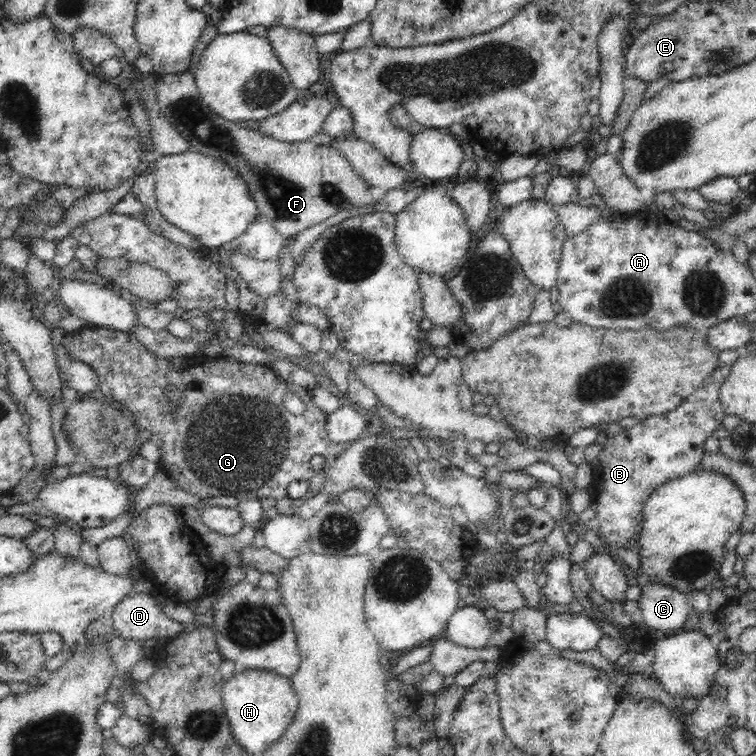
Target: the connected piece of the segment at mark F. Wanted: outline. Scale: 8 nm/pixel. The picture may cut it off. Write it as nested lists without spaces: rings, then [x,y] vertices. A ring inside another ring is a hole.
[[[188,70],[177,75],[158,75],[156,93],[162,117],[174,125],[176,131],[190,143],[192,150],[206,156],[220,158],[239,172],[260,214],[272,221],[278,233],[289,241],[300,232],[321,224],[320,222],[328,220],[334,214],[352,210],[352,208],[372,206],[378,202],[378,198],[372,196],[372,185],[356,173],[350,161],[338,151],[335,145],[318,145],[311,140],[282,142],[271,136],[262,135],[257,130],[237,126],[236,122],[222,118],[206,104],[206,101],[202,100],[194,72]]]

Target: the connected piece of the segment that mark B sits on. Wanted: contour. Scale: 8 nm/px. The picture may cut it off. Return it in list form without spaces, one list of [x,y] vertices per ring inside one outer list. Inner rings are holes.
[[[724,364],[714,369],[710,376],[702,383],[702,386],[687,396],[674,410],[658,416],[650,416],[640,419],[635,426],[630,429],[622,429],[617,436],[608,437],[608,441],[602,446],[598,458],[593,466],[593,506],[596,510],[595,517],[598,519],[599,528],[607,539],[618,547],[629,548],[637,541],[641,529],[642,509],[650,494],[666,484],[666,481],[684,476],[696,471],[696,466],[700,466],[700,460],[704,456],[707,439],[723,425],[726,416],[724,407],[720,403],[720,386],[728,378],[731,365]]]

